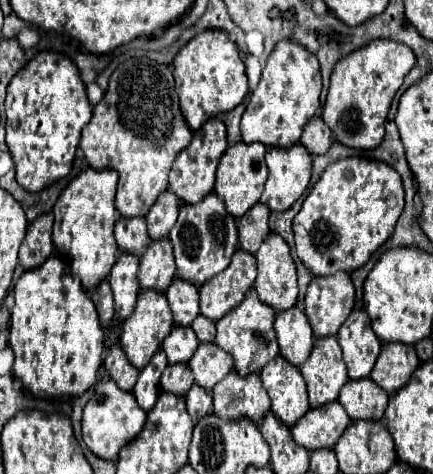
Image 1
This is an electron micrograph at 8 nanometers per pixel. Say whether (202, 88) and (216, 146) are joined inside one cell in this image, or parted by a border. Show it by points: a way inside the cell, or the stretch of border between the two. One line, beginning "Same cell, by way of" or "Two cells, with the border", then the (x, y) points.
Two cells, with the border (193, 131), (200, 129), (201, 125), (206, 120), (209, 120), (213, 117), (219, 117)

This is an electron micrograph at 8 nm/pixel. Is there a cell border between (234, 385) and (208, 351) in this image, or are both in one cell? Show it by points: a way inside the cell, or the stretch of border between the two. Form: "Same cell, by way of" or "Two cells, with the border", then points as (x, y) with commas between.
Two cells, with the border (211, 392), (211, 389), (233, 369)

